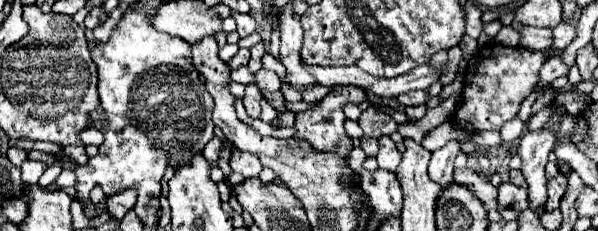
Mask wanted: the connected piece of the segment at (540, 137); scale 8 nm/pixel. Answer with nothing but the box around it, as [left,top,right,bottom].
[519,129,555,209]

